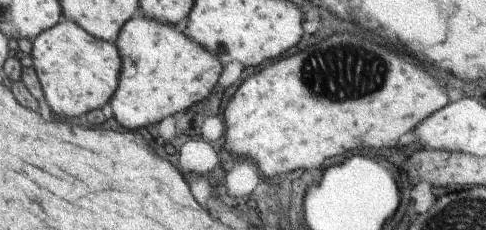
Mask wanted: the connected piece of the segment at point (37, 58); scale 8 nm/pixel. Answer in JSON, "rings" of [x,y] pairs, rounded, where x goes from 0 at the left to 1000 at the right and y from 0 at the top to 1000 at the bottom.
{"rings":[[[136,78],[68,165],[62,239],[99,461],[123,513],[208,474],[239,400],[251,265],[237,187],[193,165]]]}

